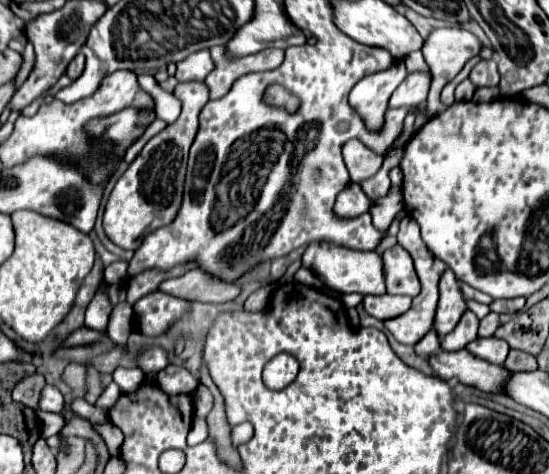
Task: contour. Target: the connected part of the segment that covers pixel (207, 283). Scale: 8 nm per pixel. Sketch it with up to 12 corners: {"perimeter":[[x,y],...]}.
{"perimeter":[[194,269],[178,279],[166,279],[164,293],[198,299],[228,301],[240,287],[212,279]]}

